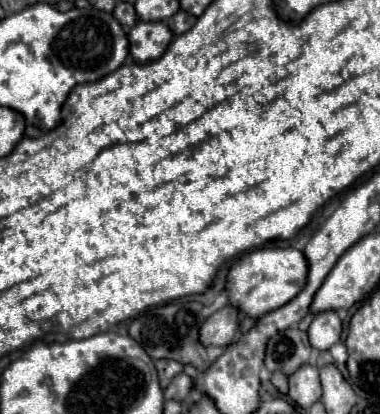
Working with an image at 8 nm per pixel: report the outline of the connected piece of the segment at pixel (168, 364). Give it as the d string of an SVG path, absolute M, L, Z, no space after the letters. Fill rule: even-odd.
M157 360L157 362L155 362L155 368L157 368L157 372L159 372L161 388L167 388L169 382L171 382L171 378L183 370L183 364L173 362L173 360Z

